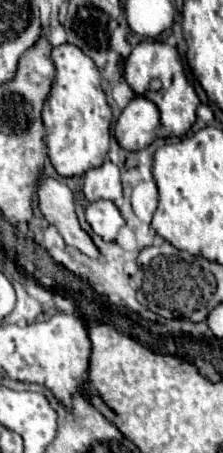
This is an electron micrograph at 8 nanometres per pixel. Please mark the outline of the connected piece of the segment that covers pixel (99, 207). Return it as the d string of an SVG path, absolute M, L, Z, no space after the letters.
M96 200L86 206L86 220L92 230L102 236L104 240L116 240L120 226L124 226L124 218L114 202L110 200Z

